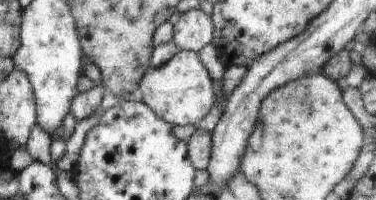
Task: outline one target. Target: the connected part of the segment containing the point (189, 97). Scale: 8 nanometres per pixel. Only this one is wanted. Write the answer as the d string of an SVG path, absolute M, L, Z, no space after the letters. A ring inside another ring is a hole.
M178 50L165 65L149 69L140 81L138 92L143 103L172 126L198 125L218 99L211 75L198 53L185 50Z

